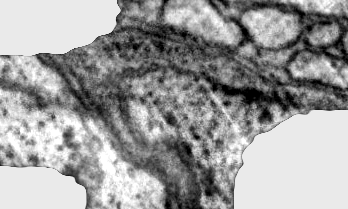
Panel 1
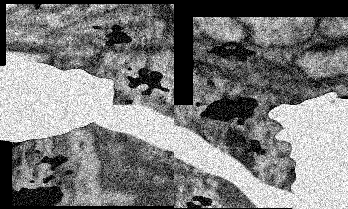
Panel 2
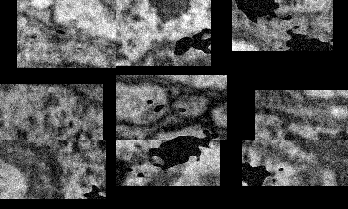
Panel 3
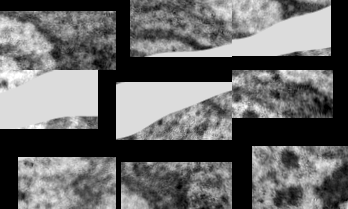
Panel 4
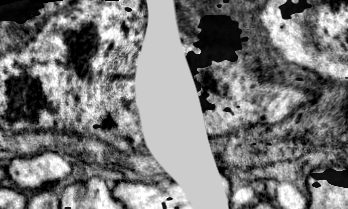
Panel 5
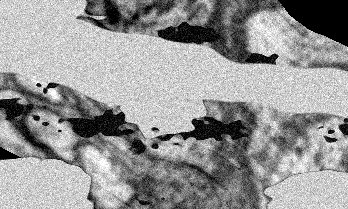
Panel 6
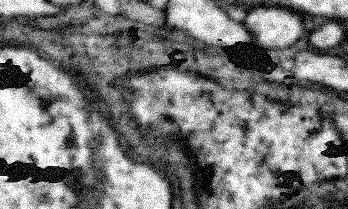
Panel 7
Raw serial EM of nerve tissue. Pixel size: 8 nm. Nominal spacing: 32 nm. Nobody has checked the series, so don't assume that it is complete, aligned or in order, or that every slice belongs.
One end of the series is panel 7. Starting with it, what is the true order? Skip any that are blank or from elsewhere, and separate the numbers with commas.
7, 1, 4, 6, 3, 2, 5

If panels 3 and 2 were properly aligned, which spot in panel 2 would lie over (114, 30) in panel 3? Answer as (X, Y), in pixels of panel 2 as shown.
(239, 34)

